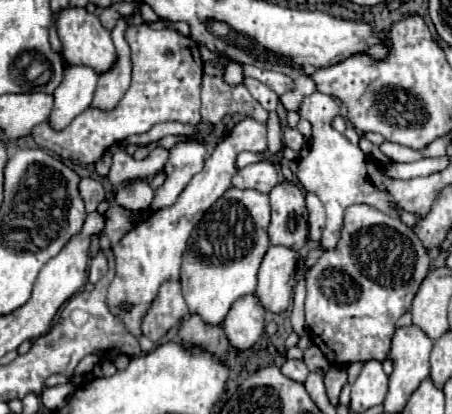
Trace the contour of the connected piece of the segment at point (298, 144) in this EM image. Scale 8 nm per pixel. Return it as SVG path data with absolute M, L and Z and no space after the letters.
M286 127L284 130L284 145L294 151L300 152L305 146L304 136L297 130Z

